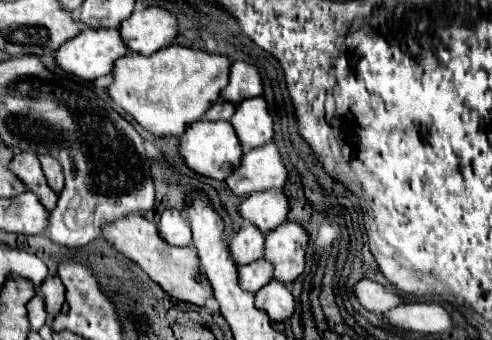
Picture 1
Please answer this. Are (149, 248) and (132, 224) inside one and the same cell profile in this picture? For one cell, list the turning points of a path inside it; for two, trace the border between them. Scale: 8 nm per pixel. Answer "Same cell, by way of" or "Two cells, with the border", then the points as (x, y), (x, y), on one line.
Same cell, by way of (139, 238)

